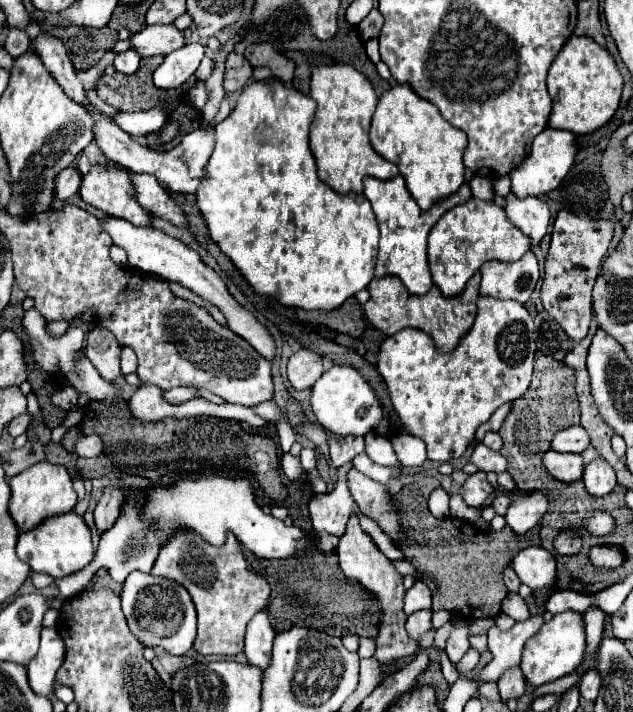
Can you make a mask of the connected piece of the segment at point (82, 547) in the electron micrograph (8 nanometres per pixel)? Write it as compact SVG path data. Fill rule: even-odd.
M74 510L66 514L56 514L40 522L36 528L26 530L18 536L16 554L22 562L30 564L34 572L44 572L52 578L64 578L68 574L74 574L88 566L94 558L94 548L90 540L90 530L84 524L82 516L78 516Z

